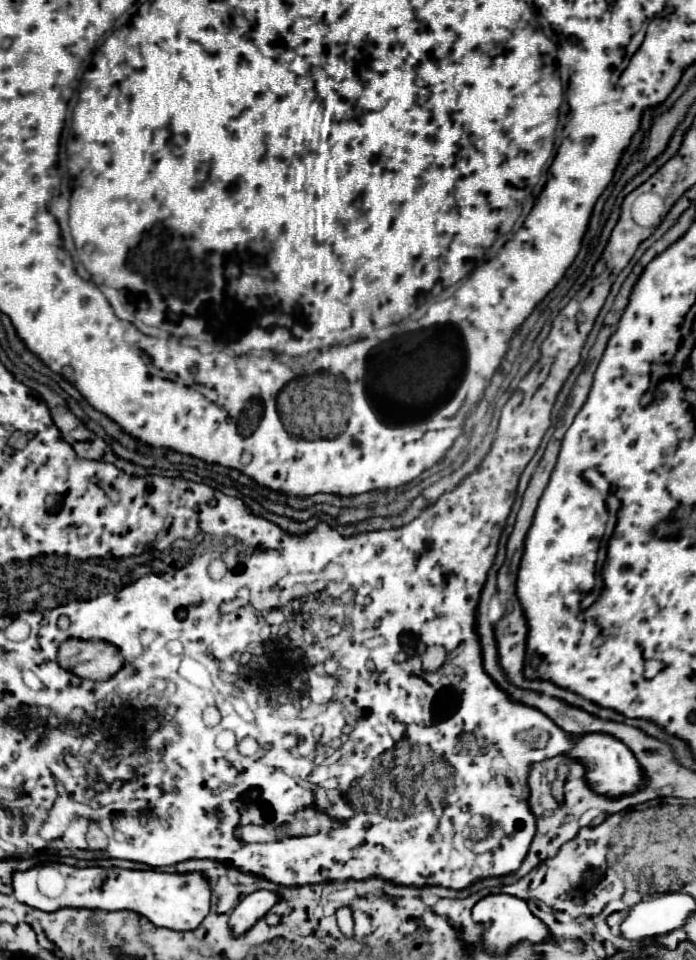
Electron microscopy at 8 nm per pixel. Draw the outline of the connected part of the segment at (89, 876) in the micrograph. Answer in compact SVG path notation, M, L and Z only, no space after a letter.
M54 864L66 886L60 896L46 896L38 888L38 866L26 872L14 872L14 896L18 902L44 912L60 908L90 908L90 910L132 910L148 918L152 924L171 930L194 930L210 912L211 889L206 878L192 874L166 874L156 870L118 870L118 876L104 868L72 868Z

